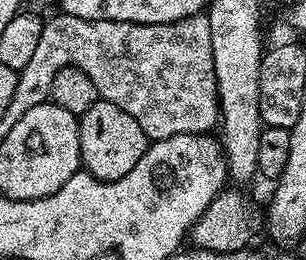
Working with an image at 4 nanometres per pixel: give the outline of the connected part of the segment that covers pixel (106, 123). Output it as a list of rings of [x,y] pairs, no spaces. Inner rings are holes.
[[[101,98],[79,117],[79,159],[89,175],[99,180],[125,178],[125,174],[141,162],[141,154],[145,154],[148,143],[145,130],[137,126],[137,118],[125,114],[121,106],[113,106],[108,100]]]

